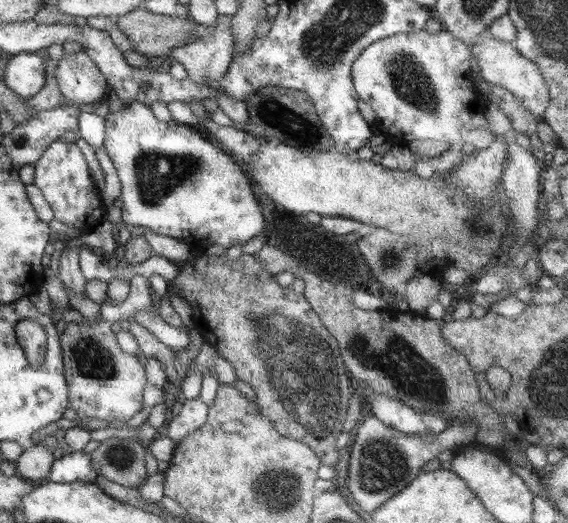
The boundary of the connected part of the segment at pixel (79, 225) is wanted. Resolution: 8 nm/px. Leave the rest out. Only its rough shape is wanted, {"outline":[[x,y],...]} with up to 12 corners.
{"outline":[[55,141],[34,165],[54,219],[82,234],[106,205],[77,143]]}

